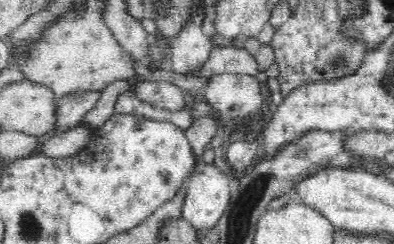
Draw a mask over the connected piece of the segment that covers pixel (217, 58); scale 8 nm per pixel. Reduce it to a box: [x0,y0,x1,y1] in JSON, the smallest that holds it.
[199,45,260,77]

